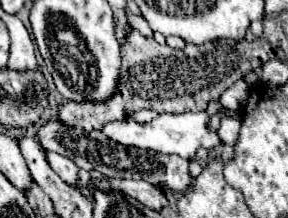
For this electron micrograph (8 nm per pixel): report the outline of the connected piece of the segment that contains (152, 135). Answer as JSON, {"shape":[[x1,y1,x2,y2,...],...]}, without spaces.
{"shape":[[206,112,160,114,156,120,150,120,150,122,144,122,144,124,134,122,130,118,120,118,120,120,104,124,102,132,104,132,104,136,108,136,110,140,114,140,122,146,136,146,136,148,144,148,144,150,162,152,162,154,176,154,176,156,182,156,186,160,194,158,198,148,212,150,212,148,222,144,218,134,208,128,208,114]]}

